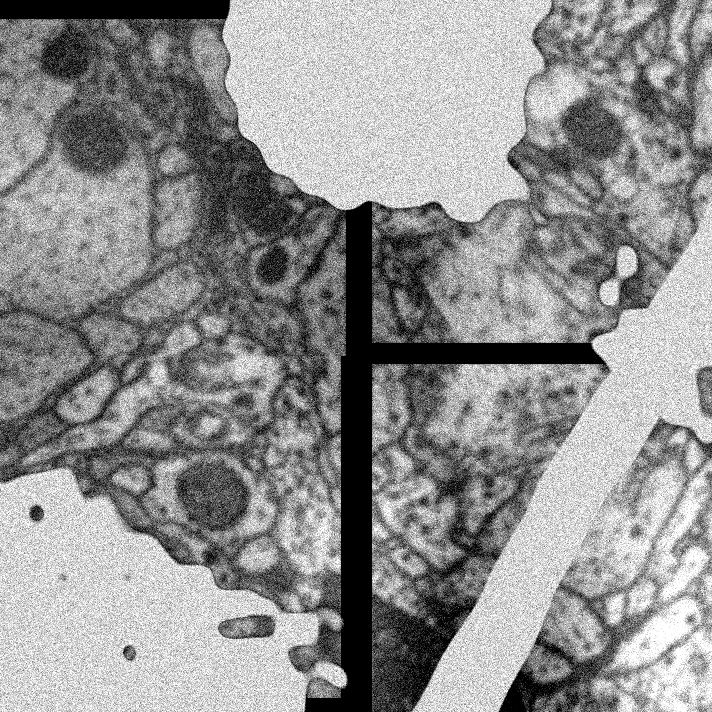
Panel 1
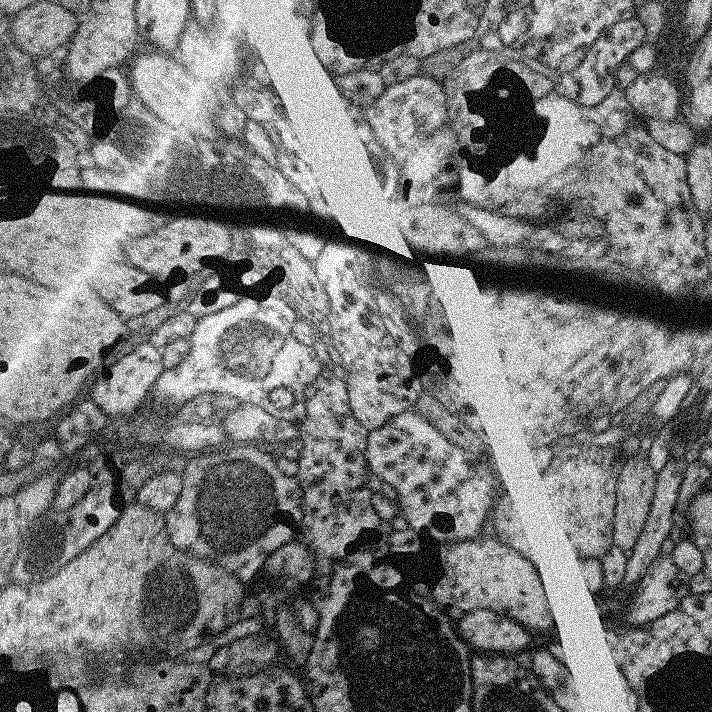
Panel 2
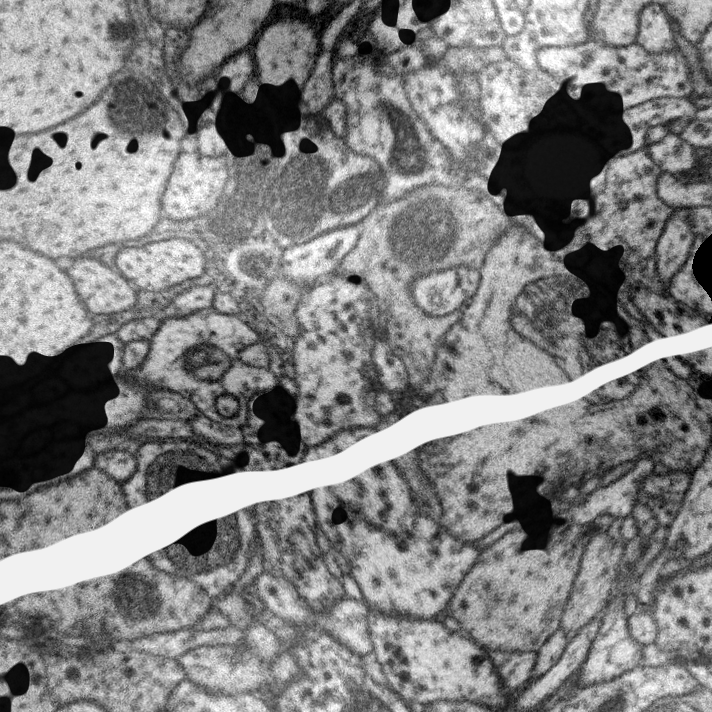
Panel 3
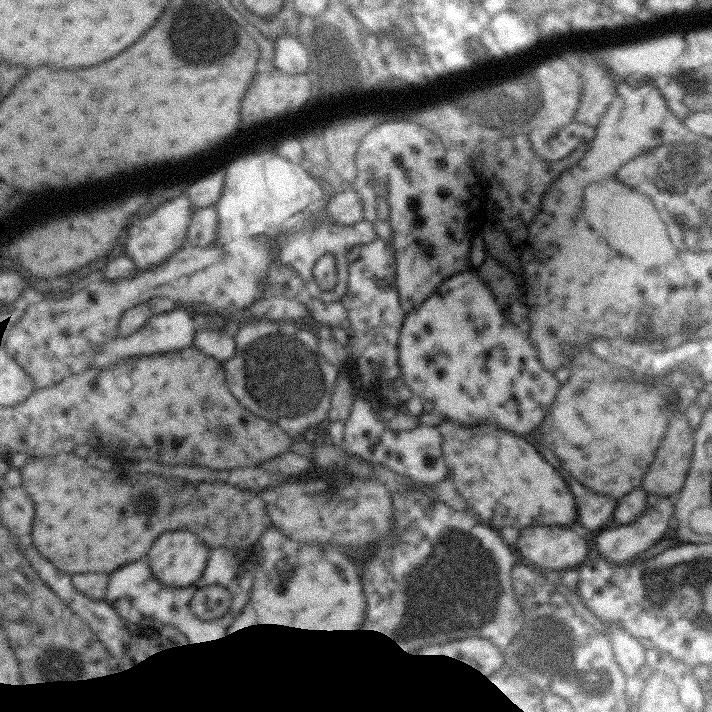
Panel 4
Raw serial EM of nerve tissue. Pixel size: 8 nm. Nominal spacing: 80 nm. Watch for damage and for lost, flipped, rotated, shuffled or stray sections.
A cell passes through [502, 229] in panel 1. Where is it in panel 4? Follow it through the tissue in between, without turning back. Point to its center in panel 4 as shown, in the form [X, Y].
[656, 226]

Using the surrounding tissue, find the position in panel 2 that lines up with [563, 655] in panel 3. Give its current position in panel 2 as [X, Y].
[624, 575]

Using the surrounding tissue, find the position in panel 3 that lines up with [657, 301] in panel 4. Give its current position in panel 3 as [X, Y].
[578, 448]

